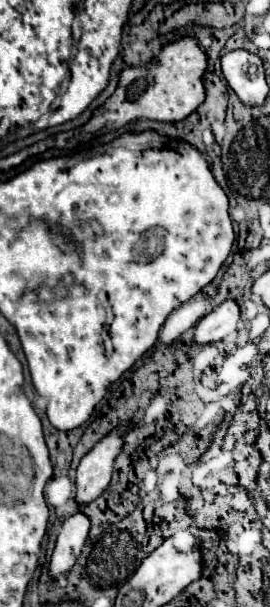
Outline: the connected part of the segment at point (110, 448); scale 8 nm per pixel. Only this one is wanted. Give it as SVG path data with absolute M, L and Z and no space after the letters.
M131 425L111 431L81 459L81 463L77 467L77 479L75 479L77 505L87 505L87 503L95 501L107 489L107 485L111 481L115 457L119 455L121 445L123 445L123 437L127 433L131 433L129 427Z

